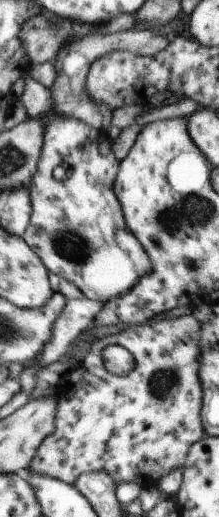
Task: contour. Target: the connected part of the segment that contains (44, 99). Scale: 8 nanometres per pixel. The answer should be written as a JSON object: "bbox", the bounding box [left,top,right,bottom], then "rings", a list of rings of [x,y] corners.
{"bbox":[20,70,152,302],"rings":[[[28,70],[23,74],[23,79],[25,86],[20,99],[28,118],[38,119],[46,125],[42,153],[29,185],[32,213],[23,239],[42,259],[48,270],[76,285],[86,298],[107,302],[124,295],[144,275],[152,273],[152,261],[142,243],[127,226],[120,202],[114,193],[114,183],[120,165],[112,149],[114,137],[109,135],[106,129],[94,129],[77,119],[58,115],[54,111],[54,99],[50,88],[30,77]]]}

